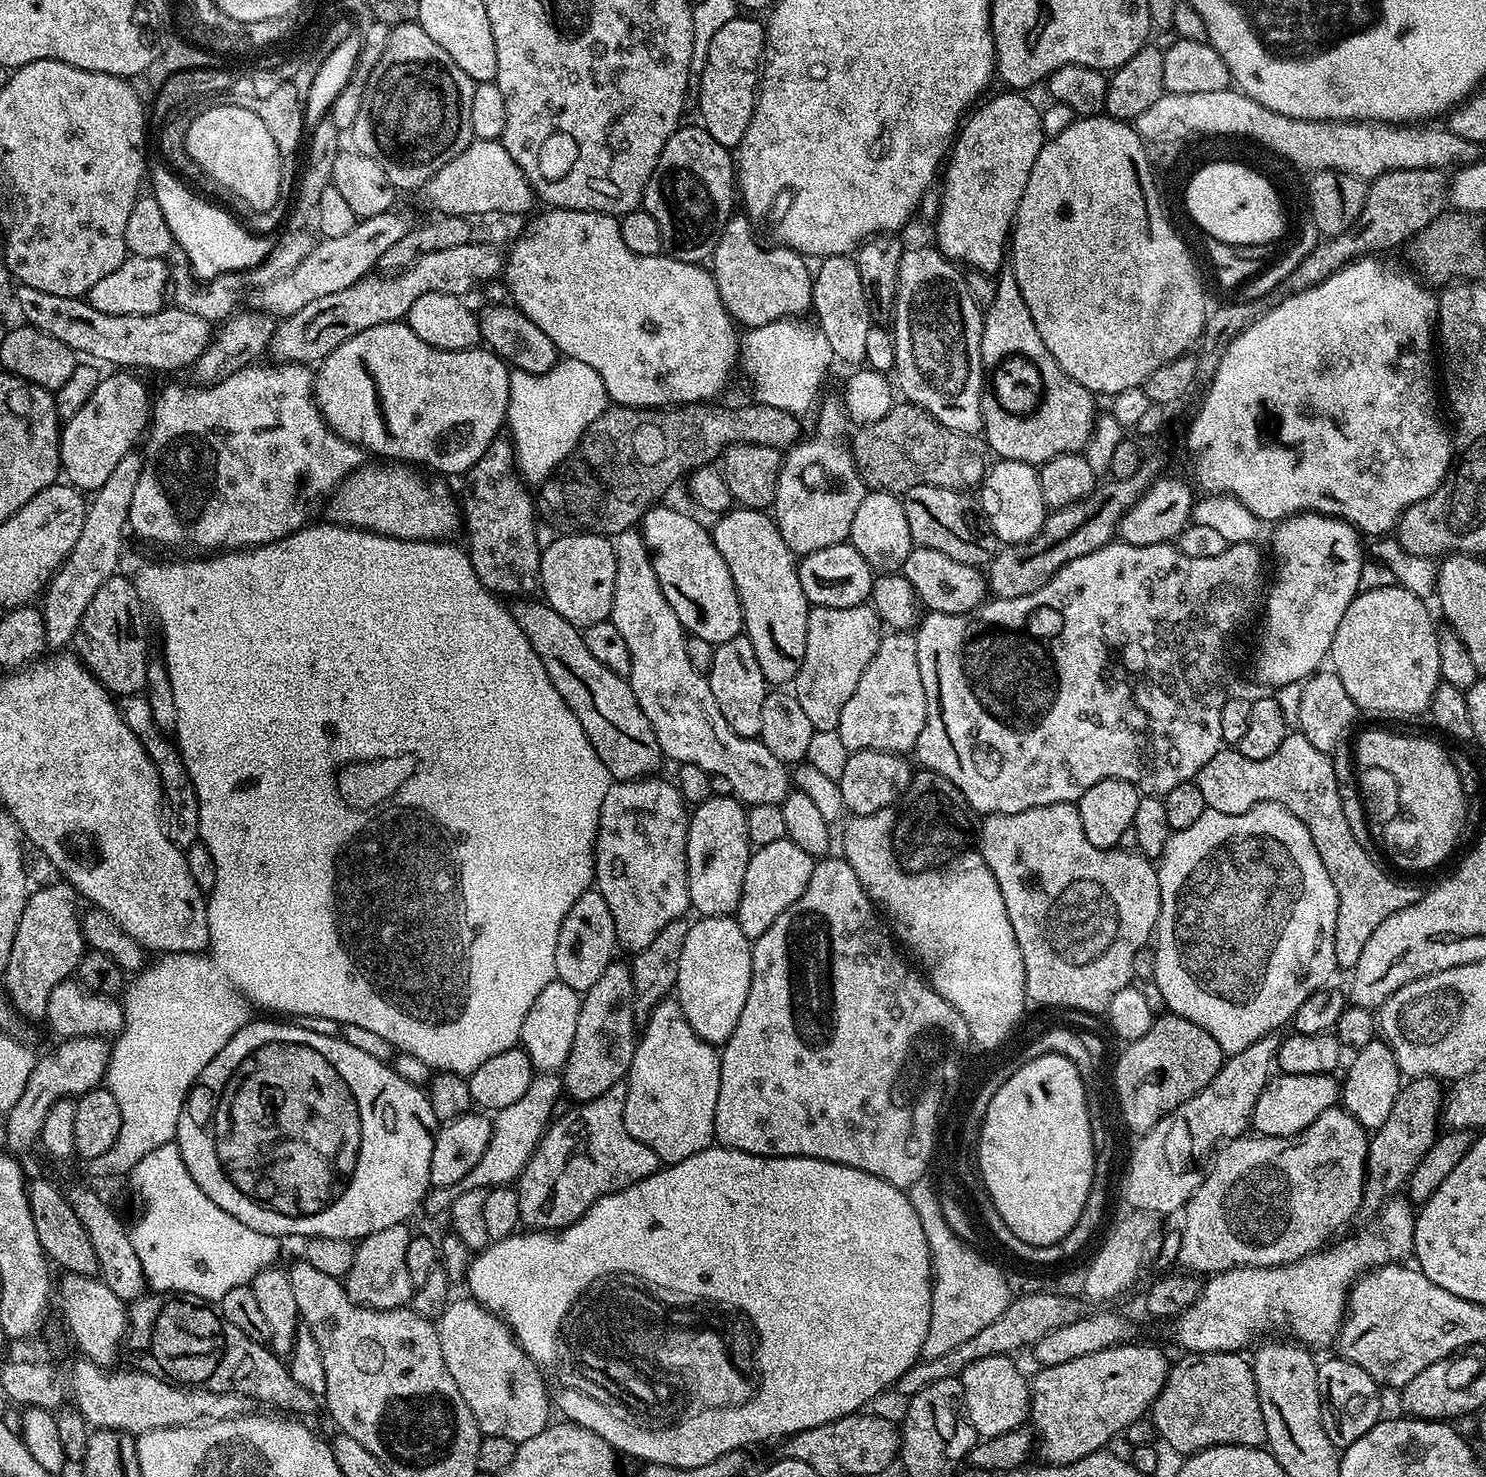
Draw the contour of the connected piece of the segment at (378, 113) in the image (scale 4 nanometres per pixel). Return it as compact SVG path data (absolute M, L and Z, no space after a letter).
M419 23L397 24L388 33L386 50L382 50L382 58L378 58L378 66L370 74L370 82L364 91L362 106L358 110L358 118L350 129L350 136L355 151L366 154L366 158L374 158L382 170L386 170L386 178L397 190L404 188L423 189L430 177L438 174L446 162L458 158L466 146L473 142L470 126L470 105L474 99L477 81L471 80L466 70L461 70L454 58L420 28Z

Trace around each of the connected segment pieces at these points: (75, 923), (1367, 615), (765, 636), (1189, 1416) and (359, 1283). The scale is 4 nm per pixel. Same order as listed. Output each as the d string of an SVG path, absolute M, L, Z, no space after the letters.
M48 884L29 895L26 910L22 910L22 918L18 922L18 930L14 934L14 946L10 946L10 962L2 969L4 988L12 1007L21 1017L28 1020L43 1021L46 1017L46 1002L50 1002L50 990L58 986L63 980L69 979L75 973L80 960L86 951L86 941L82 931L82 909L76 905L78 893L71 884Z
M1391 584L1390 586L1382 586L1381 588L1371 588L1365 592L1358 591L1356 597L1350 602L1350 606L1346 606L1346 614L1342 614L1342 622L1338 622L1338 630L1334 630L1334 642L1330 653L1330 668L1338 674L1338 678L1342 678L1342 686L1346 686L1346 694L1350 694L1350 698L1354 698L1357 709L1368 712L1389 712L1392 716L1416 716L1419 712L1427 713L1432 706L1432 699L1436 693L1436 687L1442 683L1440 679L1440 667L1438 666L1438 628L1432 625L1432 616L1428 613L1428 608L1423 599L1414 594L1410 594L1410 590L1401 588L1399 584Z
M736 506L717 520L720 521L710 528L712 541L714 546L718 546L718 554L722 554L726 566L730 566L730 578L734 578L744 615L744 632L754 646L758 666L762 666L762 674L769 685L791 685L806 654L806 622L810 611L808 599L802 590L802 582L798 578L797 557L790 550L790 546L786 546L775 519L767 511Z
M1188 1352L1177 1364L1175 1361L1169 1367L1166 1382L1150 1409L1150 1419L1157 1437L1161 1441L1164 1439L1174 1451L1183 1454L1223 1444L1264 1448L1268 1439L1262 1406L1258 1402L1258 1386L1254 1382L1251 1363L1242 1357L1240 1352Z
M407 1223L386 1226L386 1230L378 1230L356 1244L354 1266L350 1266L346 1277L348 1297L356 1304L361 1304L363 1308L386 1310L387 1308L403 1308L411 1301L414 1285L410 1282L410 1273L406 1270L406 1250L410 1247L414 1232L408 1227Z

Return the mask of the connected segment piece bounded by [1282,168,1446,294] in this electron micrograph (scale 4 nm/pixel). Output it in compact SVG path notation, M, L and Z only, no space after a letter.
M1441 169L1394 170L1382 174L1368 184L1366 202L1362 214L1342 234L1317 243L1312 250L1294 267L1282 283L1285 293L1301 292L1334 274L1345 264L1369 254L1384 254L1395 244L1403 245L1416 236L1446 208L1446 176Z

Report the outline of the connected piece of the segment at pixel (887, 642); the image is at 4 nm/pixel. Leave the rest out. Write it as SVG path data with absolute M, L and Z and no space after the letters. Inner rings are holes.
M889 631L881 635L880 645L870 658L870 666L858 681L854 694L850 694L850 702L842 706L839 733L849 753L862 750L878 750L879 752L899 752L908 754L915 749L918 734L922 734L922 726L926 722L926 690L922 690L922 670L918 670L918 654L916 653L916 637L911 631Z

